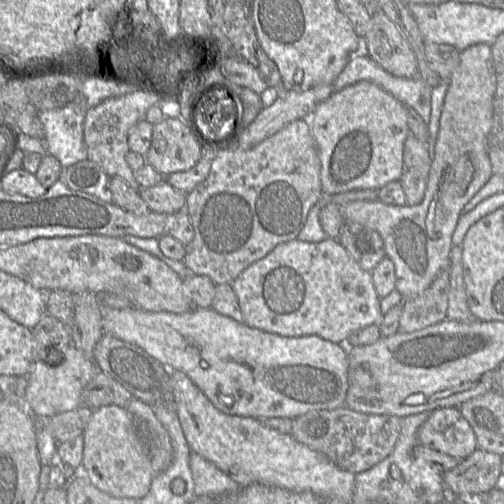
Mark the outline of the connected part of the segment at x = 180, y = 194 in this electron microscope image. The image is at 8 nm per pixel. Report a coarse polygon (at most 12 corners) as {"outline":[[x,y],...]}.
{"outline":[[166,179],[138,193],[150,211],[186,209],[187,193]]}

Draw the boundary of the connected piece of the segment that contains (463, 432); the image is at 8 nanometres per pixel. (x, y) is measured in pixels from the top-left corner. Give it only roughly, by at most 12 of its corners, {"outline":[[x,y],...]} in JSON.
{"outline":[[454,407],[431,411],[417,441],[458,460],[478,448]]}

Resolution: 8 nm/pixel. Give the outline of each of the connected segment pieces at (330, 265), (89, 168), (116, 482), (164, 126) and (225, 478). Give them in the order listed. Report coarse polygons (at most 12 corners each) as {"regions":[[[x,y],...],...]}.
{"regions":[[[339,242],[278,244],[232,283],[244,323],[346,345],[380,326]],[[88,159],[63,168],[71,190],[113,203],[110,177]],[[125,407],[93,410],[80,472],[117,498],[141,499],[154,477]],[[167,115],[153,126],[146,161],[167,177],[206,150],[194,127]],[[190,454],[195,497],[240,487],[199,454]]]}

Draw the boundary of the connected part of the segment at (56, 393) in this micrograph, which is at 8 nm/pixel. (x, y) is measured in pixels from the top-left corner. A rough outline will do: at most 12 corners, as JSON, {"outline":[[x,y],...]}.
{"outline":[[70,344],[60,362],[35,361],[23,404],[33,417],[82,405],[97,372]]}

